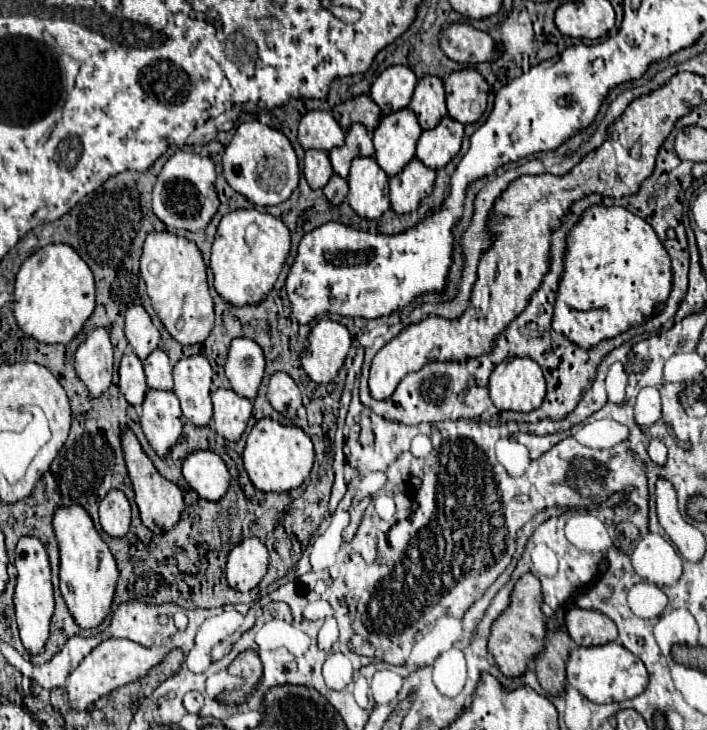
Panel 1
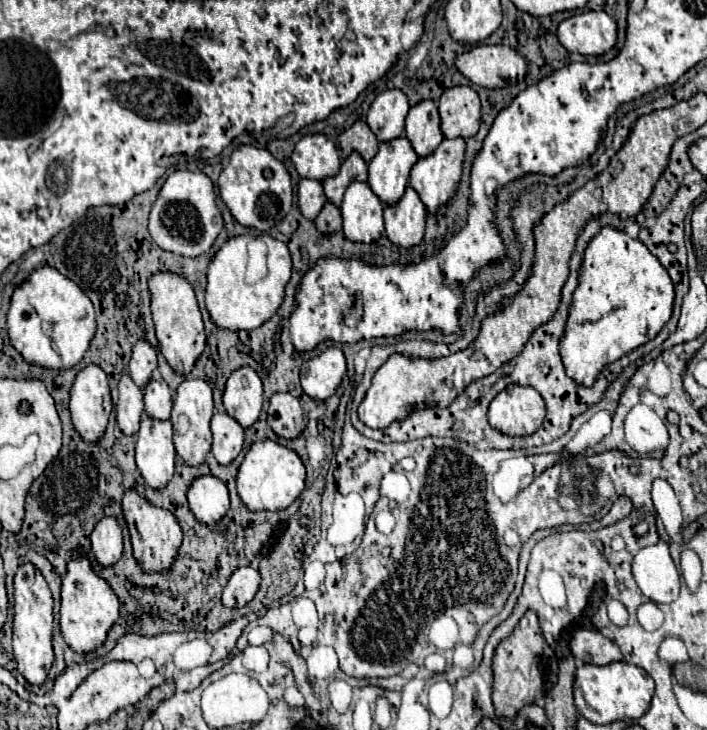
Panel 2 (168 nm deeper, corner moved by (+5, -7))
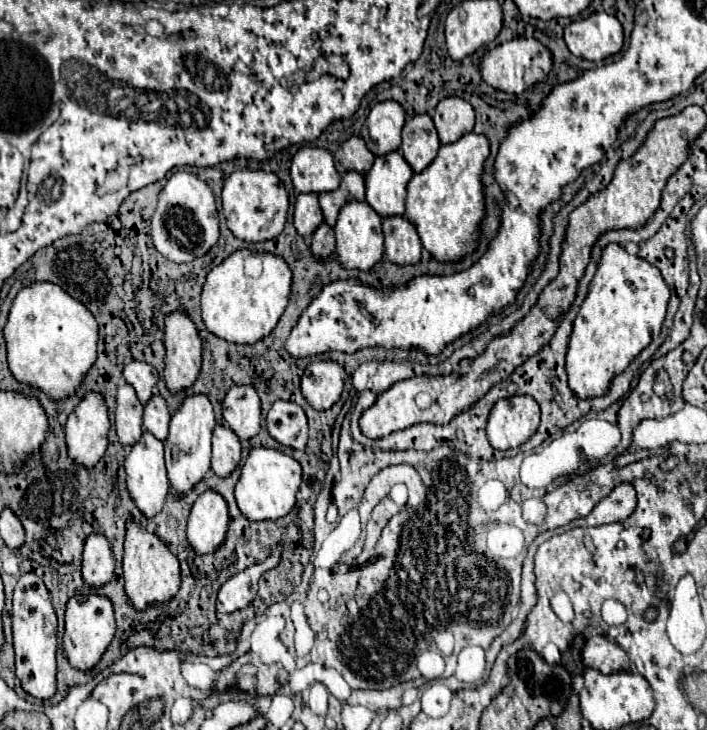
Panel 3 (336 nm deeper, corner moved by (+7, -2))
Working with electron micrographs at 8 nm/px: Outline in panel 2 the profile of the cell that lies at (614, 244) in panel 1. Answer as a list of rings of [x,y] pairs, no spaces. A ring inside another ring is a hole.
[[[603,226],[585,248],[579,286],[573,292],[567,326],[559,342],[567,376],[591,386],[607,364],[655,338],[671,318],[673,296],[667,270],[647,246],[623,230]]]

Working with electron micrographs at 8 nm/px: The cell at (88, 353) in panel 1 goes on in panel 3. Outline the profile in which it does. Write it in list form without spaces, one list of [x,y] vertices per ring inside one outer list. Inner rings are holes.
[[[89,393],[75,407],[65,425],[69,459],[83,469],[93,469],[93,465],[97,465],[97,461],[105,455],[109,427],[103,397]]]

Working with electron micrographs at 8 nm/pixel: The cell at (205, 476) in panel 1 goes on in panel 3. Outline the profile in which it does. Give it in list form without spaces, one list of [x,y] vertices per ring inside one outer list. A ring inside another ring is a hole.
[[[205,491],[197,497],[189,523],[187,541],[199,555],[209,555],[225,543],[229,527],[229,511],[225,499],[215,491]]]

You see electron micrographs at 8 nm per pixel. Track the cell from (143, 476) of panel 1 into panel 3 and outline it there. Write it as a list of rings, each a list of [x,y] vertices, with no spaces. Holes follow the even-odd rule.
[[[137,521],[127,523],[123,577],[125,577],[125,593],[137,611],[145,611],[153,605],[169,603],[177,595],[179,583],[181,583],[177,557],[169,551],[169,547],[157,535],[145,531]]]

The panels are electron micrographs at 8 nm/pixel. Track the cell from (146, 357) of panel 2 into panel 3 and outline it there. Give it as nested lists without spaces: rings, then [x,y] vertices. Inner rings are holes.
[[[131,361],[129,365],[125,365],[123,369],[123,377],[125,381],[135,389],[137,399],[145,405],[151,395],[153,395],[153,387],[159,381],[159,375],[155,371],[155,367],[151,367],[149,363],[143,361]]]

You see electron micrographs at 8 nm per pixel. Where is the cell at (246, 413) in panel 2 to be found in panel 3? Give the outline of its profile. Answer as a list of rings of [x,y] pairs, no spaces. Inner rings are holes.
[[[233,385],[223,401],[223,419],[241,441],[255,437],[261,427],[261,401],[257,391],[253,387]]]

